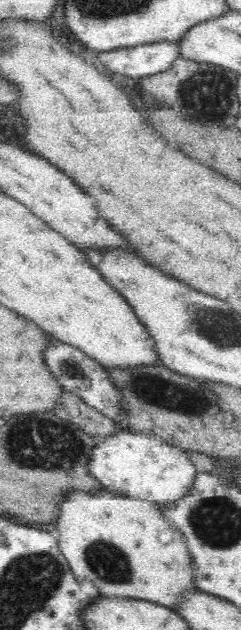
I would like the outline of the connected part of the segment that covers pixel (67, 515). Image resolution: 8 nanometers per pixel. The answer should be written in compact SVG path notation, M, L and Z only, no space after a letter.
M105 489L101 492L75 492L60 505L61 515L55 524L59 529L58 542L73 573L89 580L102 595L117 598L149 601L175 612L185 595L197 593L197 568L185 534L169 522L156 503L114 495Z

